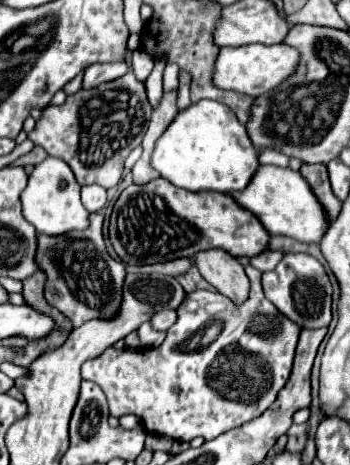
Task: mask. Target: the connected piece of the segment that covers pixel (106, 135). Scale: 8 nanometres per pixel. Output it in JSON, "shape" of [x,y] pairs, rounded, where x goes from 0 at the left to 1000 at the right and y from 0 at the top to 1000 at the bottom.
{"shape":[[[363,155],[271,194],[226,194],[191,206],[174,228],[134,228],[83,297],[123,314],[140,335],[191,348],[231,400],[283,396],[323,404],[346,387],[357,340],[403,310],[426,254],[431,224],[420,219],[409,176],[397,176],[380,155]]]}

